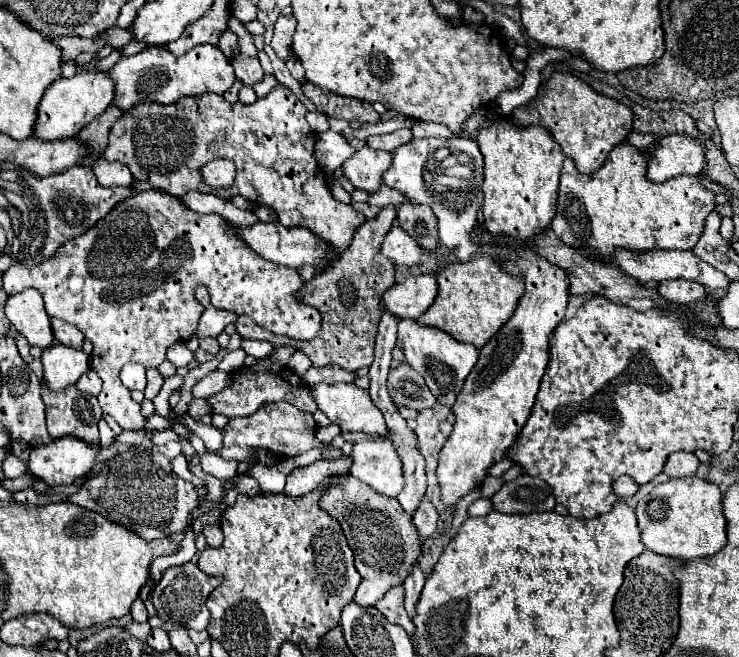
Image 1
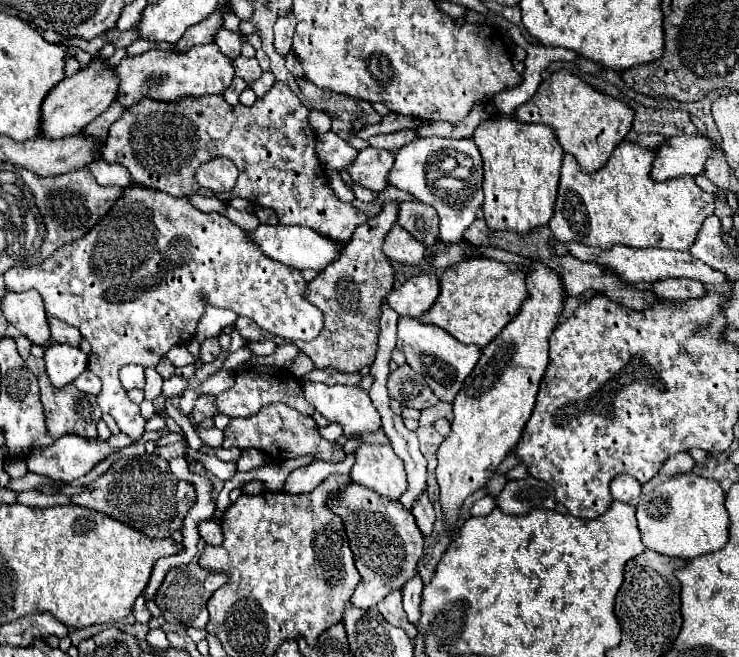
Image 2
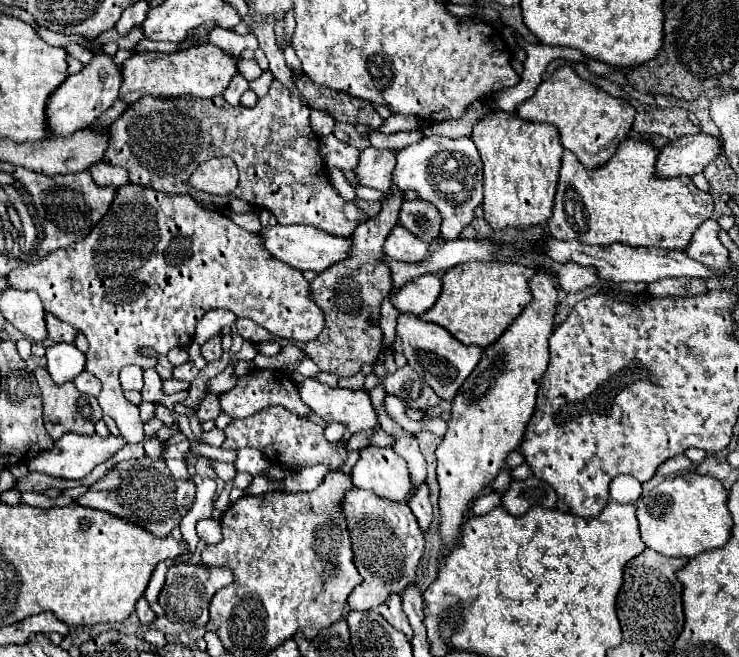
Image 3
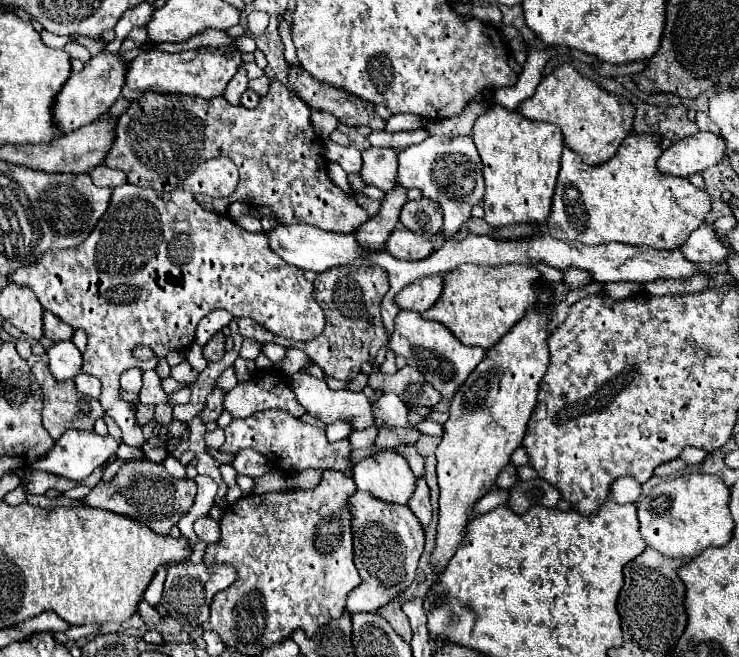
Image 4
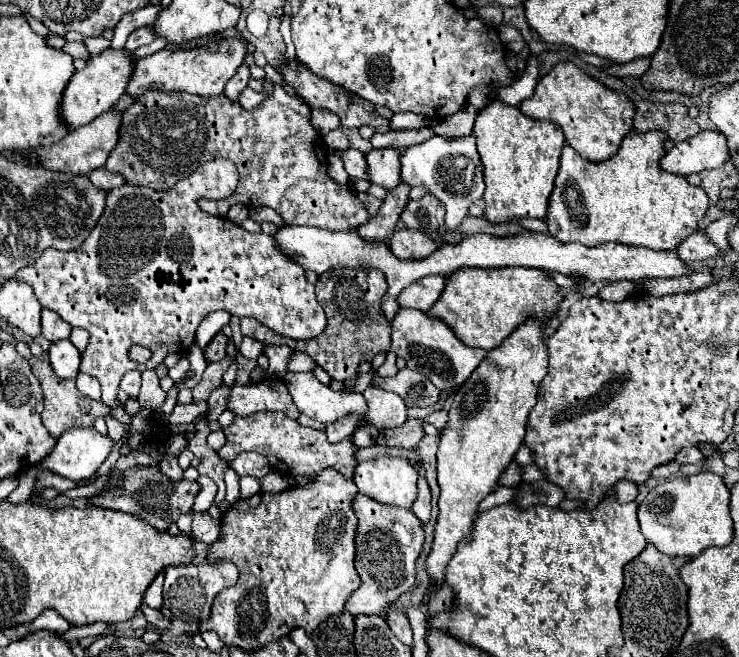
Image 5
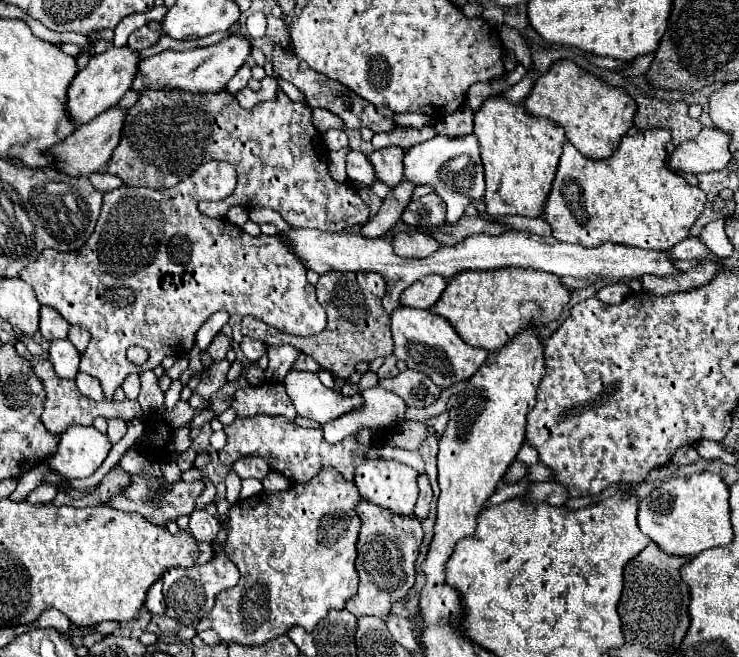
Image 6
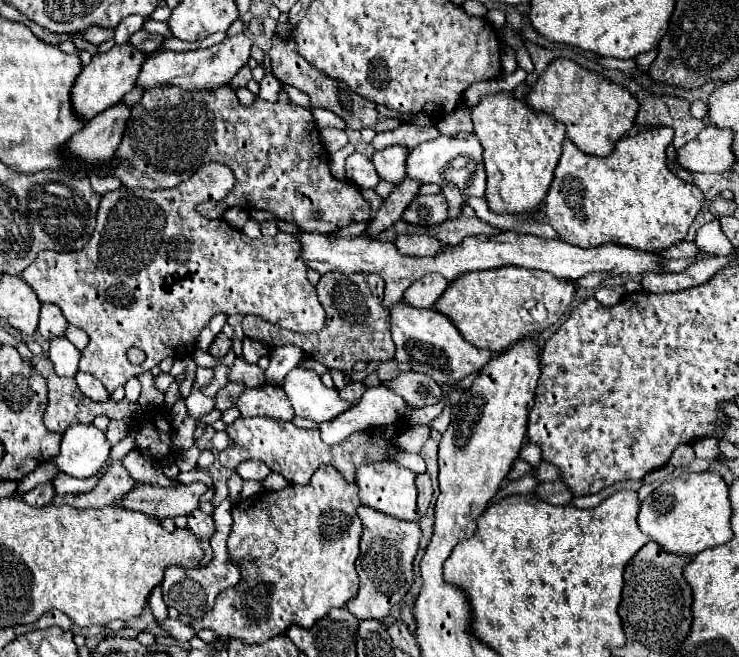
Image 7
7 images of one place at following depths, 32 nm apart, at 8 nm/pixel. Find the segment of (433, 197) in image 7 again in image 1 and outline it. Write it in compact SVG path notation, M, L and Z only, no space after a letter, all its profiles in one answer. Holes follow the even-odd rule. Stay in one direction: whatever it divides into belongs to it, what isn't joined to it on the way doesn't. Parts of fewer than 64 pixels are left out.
M400 204L398 206L398 224L426 250L432 250L438 244L438 224L432 208L426 204Z

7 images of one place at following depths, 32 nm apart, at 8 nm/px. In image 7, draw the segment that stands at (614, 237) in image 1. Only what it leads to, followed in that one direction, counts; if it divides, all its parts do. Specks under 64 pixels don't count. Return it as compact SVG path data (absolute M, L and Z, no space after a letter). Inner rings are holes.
M658 128L650 132L638 132L636 136L624 136L616 142L612 154L606 158L582 154L576 144L564 140L562 156L544 200L546 220L566 242L580 248L596 248L600 244L614 242L640 250L664 250L676 242L682 242L702 208L704 194L694 184L684 182L668 170L666 148L672 144L672 136L672 128Z

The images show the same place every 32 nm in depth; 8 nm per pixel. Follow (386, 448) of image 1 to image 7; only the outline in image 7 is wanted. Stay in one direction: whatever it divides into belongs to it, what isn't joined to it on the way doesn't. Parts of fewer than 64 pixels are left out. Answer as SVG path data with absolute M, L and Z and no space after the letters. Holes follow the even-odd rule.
M372 462L362 468L358 468L356 474L356 484L360 486L360 502L370 508L378 508L378 512L384 512L386 516L398 518L398 520L408 520L408 522L418 522L418 512L416 512L416 484L414 484L416 474L398 462Z

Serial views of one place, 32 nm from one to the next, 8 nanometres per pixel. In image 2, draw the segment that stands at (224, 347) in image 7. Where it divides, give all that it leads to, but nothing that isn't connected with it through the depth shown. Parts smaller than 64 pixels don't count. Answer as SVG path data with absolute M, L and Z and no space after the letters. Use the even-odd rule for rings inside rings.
M208 338L208 340L204 340L204 344L202 344L202 348L200 348L200 358L204 360L204 362L212 362L212 360L216 360L218 356L220 356L220 342L218 342L218 338Z

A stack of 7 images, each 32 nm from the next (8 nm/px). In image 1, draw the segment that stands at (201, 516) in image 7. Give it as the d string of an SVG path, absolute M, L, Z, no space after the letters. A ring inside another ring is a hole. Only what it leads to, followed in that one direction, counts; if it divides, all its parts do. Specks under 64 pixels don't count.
M218 524L202 526L202 534L204 534L208 546L220 546L222 544L222 530L220 530Z

